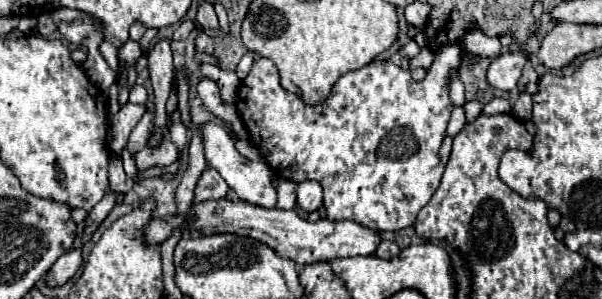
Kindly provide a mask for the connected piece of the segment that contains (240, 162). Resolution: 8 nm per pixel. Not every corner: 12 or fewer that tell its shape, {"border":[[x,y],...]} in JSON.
{"border":[[203,127],[207,163],[235,195],[275,207],[277,193],[267,161],[249,161],[231,135]]}

